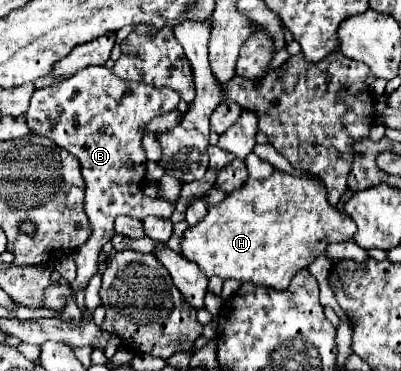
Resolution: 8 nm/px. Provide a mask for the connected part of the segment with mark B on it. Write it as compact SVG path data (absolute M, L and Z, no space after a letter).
M114 34L100 36L90 44L80 44L78 48L74 48L74 52L70 52L70 56L54 64L52 76L64 82L36 90L26 114L26 124L30 132L50 138L62 150L68 150L80 160L80 170L86 182L84 210L90 220L92 234L90 240L74 252L78 276L70 284L72 298L60 314L62 320L70 320L72 324L78 324L78 320L82 320L82 312L74 296L80 288L88 286L90 278L96 274L102 246L114 236L116 216L126 214L142 220L146 216L170 218L174 212L174 204L170 204L168 200L154 200L142 194L142 136L146 124L152 118L174 110L181 97L170 88L154 88L150 84L122 80L114 76L106 66L92 66L106 64L106 60L110 58L112 42Z

